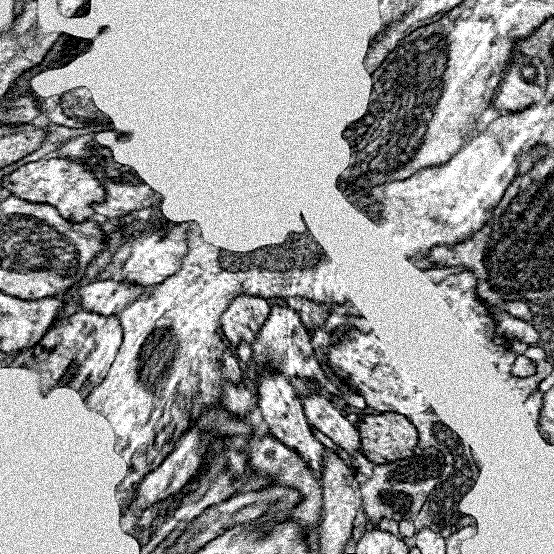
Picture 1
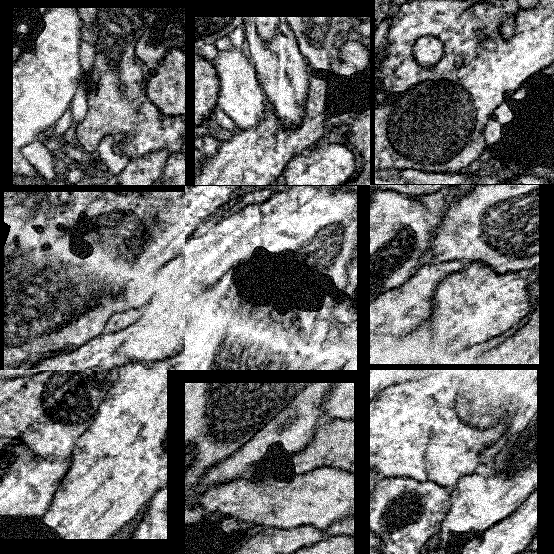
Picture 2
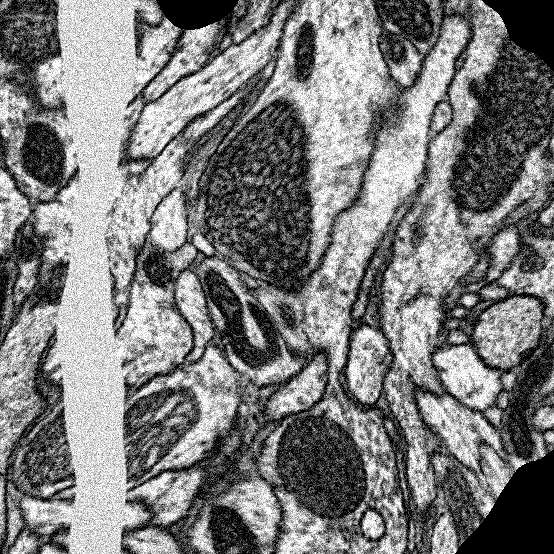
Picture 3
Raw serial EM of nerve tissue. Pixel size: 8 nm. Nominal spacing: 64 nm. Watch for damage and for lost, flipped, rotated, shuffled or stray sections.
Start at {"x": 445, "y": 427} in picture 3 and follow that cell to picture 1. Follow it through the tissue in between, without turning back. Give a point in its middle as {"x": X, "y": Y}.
{"x": 279, "y": 400}

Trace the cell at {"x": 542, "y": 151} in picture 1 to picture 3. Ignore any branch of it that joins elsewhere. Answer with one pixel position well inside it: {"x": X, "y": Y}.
{"x": 443, "y": 115}

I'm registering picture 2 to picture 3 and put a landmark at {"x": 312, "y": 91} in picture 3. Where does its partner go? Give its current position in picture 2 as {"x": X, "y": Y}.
{"x": 197, "y": 415}

